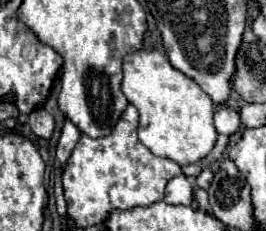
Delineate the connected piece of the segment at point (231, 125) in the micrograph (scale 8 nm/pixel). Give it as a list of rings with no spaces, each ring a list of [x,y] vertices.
[[[220,106],[216,108],[216,114],[214,114],[214,126],[216,126],[216,132],[218,134],[224,134],[224,136],[230,136],[238,130],[238,124],[240,124],[240,116],[236,110],[228,108],[228,106]]]

